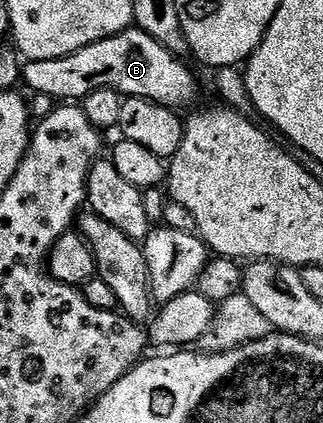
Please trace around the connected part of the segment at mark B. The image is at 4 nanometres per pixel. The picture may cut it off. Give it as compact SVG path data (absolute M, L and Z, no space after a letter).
M130 27L122 34L106 38L102 42L94 42L74 54L66 54L62 58L50 58L49 60L29 60L22 68L23 87L29 88L29 93L46 94L57 102L82 102L94 90L114 90L124 98L137 100L149 100L155 104L161 104L173 110L180 108L191 109L196 100L196 76L183 64L181 57L175 52L166 50L150 34L146 34L141 28Z

